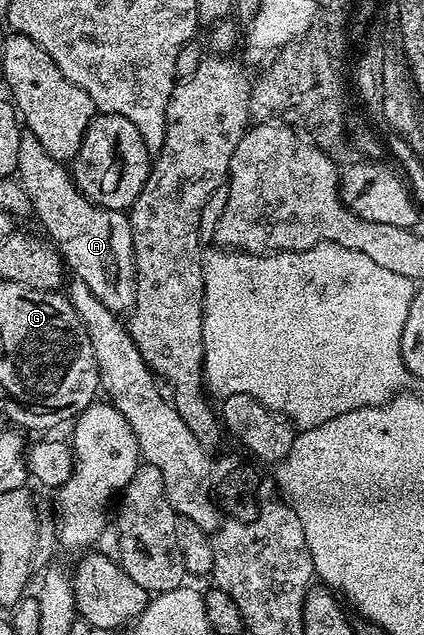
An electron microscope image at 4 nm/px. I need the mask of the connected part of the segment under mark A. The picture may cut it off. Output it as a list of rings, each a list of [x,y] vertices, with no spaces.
[[[23,128],[17,144],[17,181],[27,194],[30,209],[35,210],[47,229],[59,257],[75,273],[78,281],[89,284],[93,296],[114,314],[122,315],[135,304],[135,249],[130,217],[122,210],[106,210],[93,204],[80,192],[71,171],[60,159],[41,148],[41,140]]]

